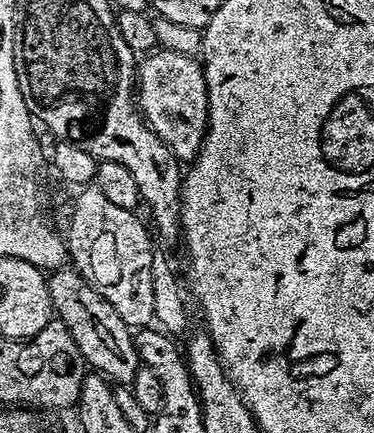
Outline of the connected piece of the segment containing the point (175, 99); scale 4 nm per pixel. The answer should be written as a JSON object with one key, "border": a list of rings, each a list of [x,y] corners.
{"border":[[[164,49],[148,52],[137,64],[135,102],[145,124],[163,141],[163,145],[167,145],[167,149],[171,149],[178,161],[196,159],[209,127],[207,81],[200,58]]]}

